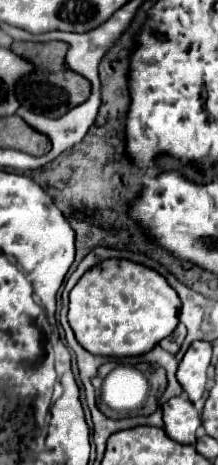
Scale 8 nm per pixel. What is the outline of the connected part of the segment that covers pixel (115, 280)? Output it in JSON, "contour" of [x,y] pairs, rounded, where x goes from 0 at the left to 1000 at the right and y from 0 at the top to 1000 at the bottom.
{"contour":[[[477,559],[422,572],[321,628],[312,692],[349,731],[450,766],[578,770],[688,757],[817,701],[826,641],[706,581],[596,559]]]}

